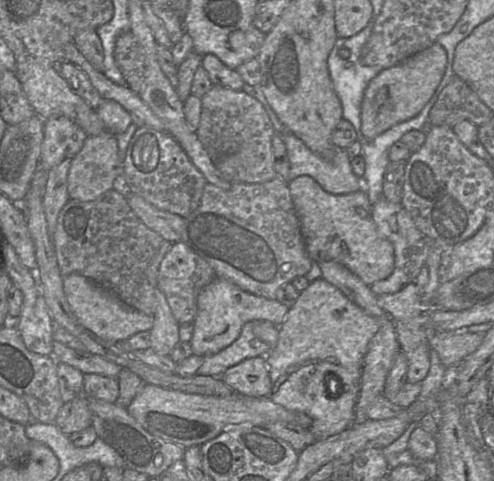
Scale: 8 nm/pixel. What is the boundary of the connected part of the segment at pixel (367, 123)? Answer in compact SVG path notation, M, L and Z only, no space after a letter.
M434 43L402 62L383 69L370 81L364 93L361 110L363 135L372 140L392 126L417 116L437 90L447 61L445 48Z

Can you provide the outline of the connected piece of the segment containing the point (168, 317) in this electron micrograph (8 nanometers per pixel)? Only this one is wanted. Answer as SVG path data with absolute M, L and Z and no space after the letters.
M156 290L157 305L154 313L151 333L151 349L161 355L170 356L173 348L180 341L180 324L174 318L164 294Z

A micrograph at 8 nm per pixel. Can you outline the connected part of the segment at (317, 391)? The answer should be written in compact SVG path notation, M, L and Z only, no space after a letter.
M323 278L317 279L300 292L279 327L277 344L265 356L272 381L269 398L287 410L307 414L312 419L309 427L315 441L342 433L353 425L355 407L361 389L364 358L381 321L365 313L349 300L336 286Z

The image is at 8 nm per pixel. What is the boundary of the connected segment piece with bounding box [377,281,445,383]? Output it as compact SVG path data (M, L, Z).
M411 282L400 291L383 294L378 297L378 305L388 314L394 323L400 350L404 352L408 360L407 383L421 383L427 376L430 368L430 347L428 338L430 331L424 326L428 322L429 312L434 309L445 309L435 307L433 303L424 303L422 293L417 283Z

